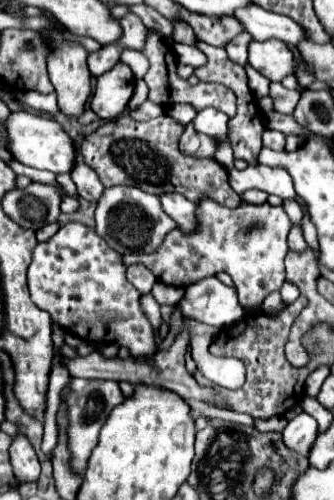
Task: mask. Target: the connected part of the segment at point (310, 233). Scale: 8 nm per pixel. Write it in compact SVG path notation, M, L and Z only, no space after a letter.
M296 196L296 200L298 200L298 204L302 206L302 212L304 212L304 216L302 216L302 232L304 232L304 238L306 238L306 242L310 246L316 246L318 244L318 238L316 238L316 228L314 228L312 220L310 220L310 214L308 214L308 206L306 206L306 202L300 196Z

